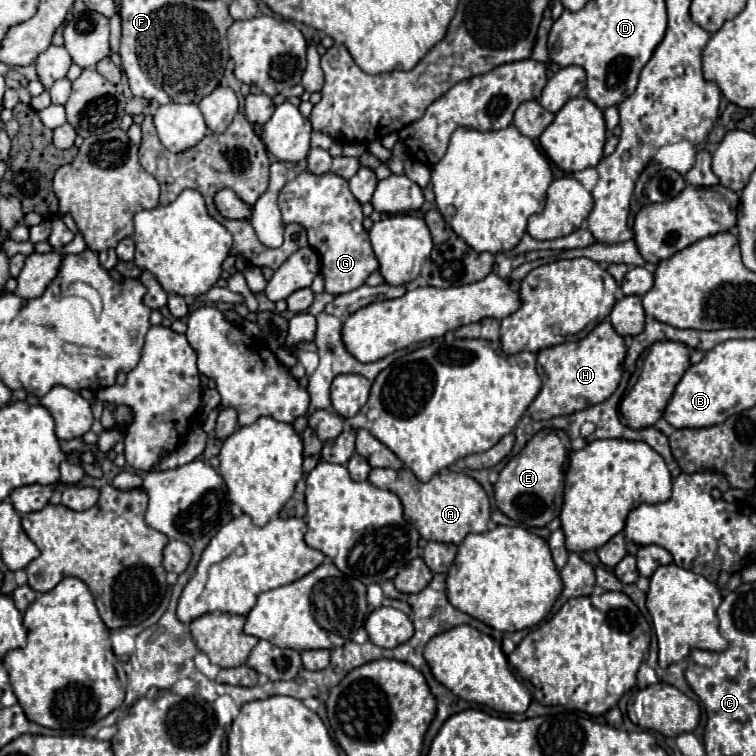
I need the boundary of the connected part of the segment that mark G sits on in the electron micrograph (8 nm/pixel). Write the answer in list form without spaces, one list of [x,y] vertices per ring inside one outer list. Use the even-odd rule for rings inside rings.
[[[309,171],[299,173],[281,189],[279,209],[285,225],[297,223],[307,229],[309,245],[321,257],[321,273],[325,277],[327,293],[339,295],[343,291],[353,291],[363,285],[373,271],[377,271],[379,263],[369,245],[369,235],[363,229],[361,203],[351,195],[349,183],[339,179],[339,175],[311,175]]]

